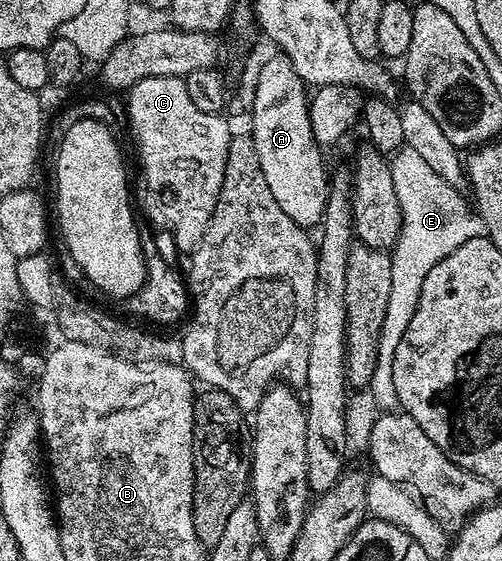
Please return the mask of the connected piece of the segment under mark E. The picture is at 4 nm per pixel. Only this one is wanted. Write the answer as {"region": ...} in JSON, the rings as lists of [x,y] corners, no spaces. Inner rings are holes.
{"region":[[[408,148],[398,150],[392,155],[389,167],[391,180],[395,180],[395,192],[399,196],[401,235],[391,250],[391,300],[387,300],[387,316],[379,336],[375,372],[367,387],[380,404],[397,402],[395,380],[391,377],[391,360],[395,360],[395,348],[399,348],[399,340],[403,340],[403,332],[407,332],[411,316],[415,316],[415,304],[419,304],[419,292],[423,280],[427,280],[427,272],[431,272],[431,268],[435,268],[443,256],[451,256],[459,244],[467,244],[467,240],[486,233],[481,215],[468,201],[465,203],[461,199],[462,191],[447,184],[447,180],[439,176],[418,152]]]}

